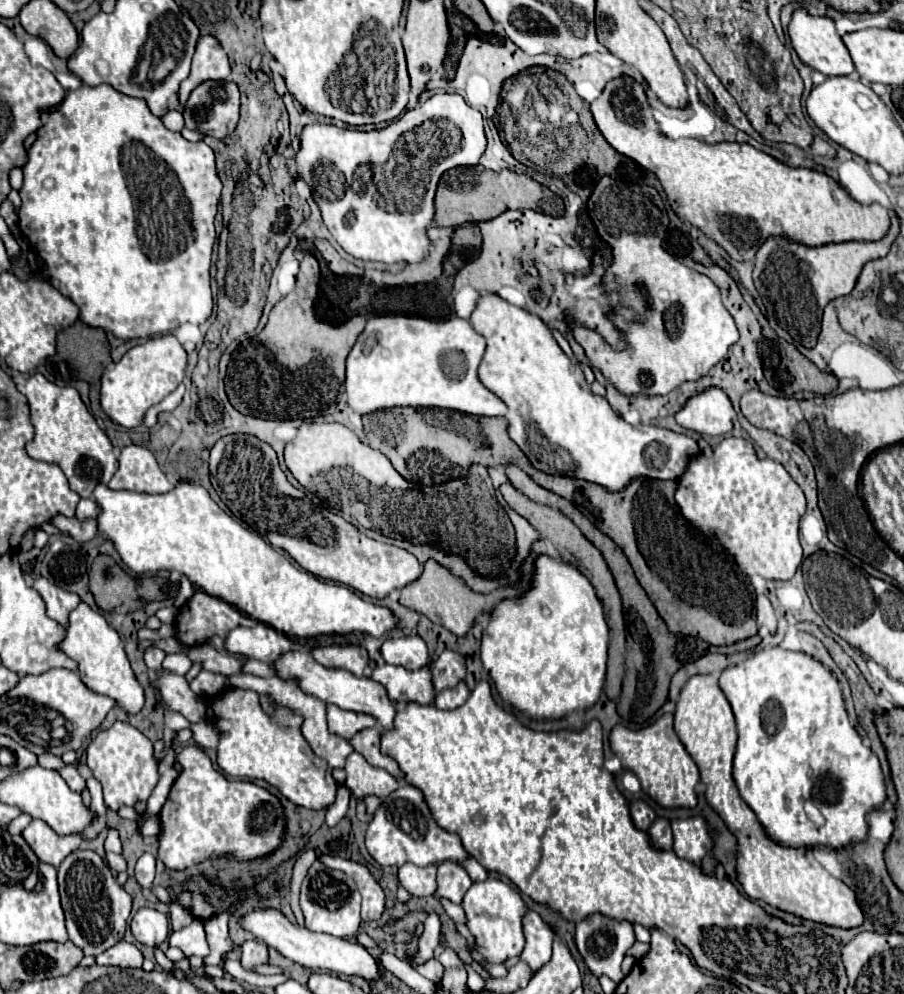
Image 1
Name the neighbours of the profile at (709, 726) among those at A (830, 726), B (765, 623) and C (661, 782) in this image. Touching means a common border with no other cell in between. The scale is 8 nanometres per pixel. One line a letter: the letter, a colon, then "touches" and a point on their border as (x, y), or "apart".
A: touches (737, 786)
B: apart
C: touches (685, 749)

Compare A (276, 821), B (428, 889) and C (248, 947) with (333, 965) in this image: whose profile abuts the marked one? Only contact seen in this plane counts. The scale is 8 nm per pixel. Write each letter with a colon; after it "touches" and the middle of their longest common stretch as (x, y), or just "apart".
A: apart
B: apart
C: touches (262, 941)

